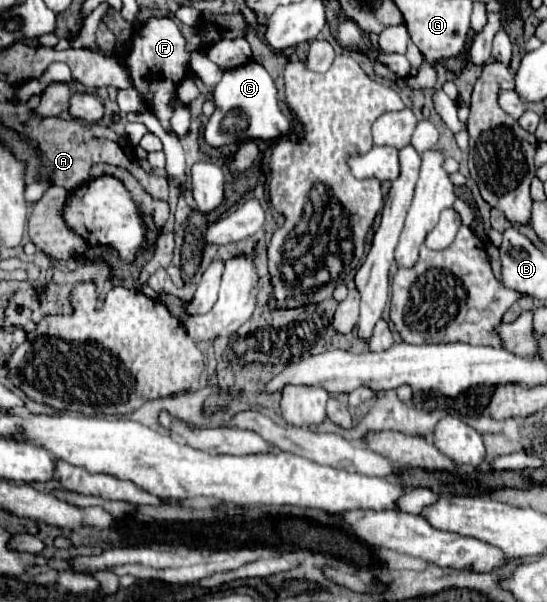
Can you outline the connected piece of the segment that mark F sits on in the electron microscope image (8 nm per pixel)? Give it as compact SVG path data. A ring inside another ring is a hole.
M153 17L137 29L131 51L125 57L127 69L131 71L133 87L143 95L143 99L149 105L153 105L151 109L155 111L155 117L161 121L165 129L169 127L169 119L173 115L173 109L169 109L169 101L175 97L177 85L187 75L189 51L185 51L185 46L186 40L172 18Z

